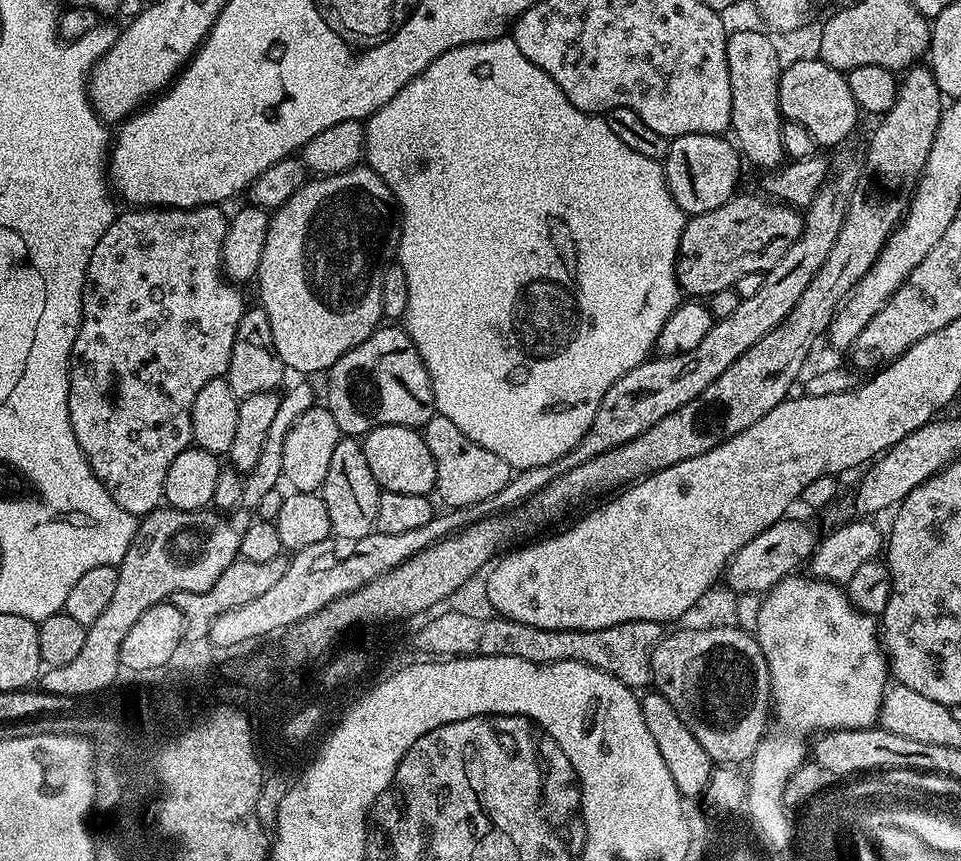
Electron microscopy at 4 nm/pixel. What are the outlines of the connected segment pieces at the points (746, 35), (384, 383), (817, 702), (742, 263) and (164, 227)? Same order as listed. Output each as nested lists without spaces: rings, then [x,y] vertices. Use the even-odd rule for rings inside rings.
[[[756,27],[752,30],[740,30],[737,33],[728,34],[726,62],[730,70],[730,106],[732,107],[730,132],[741,157],[747,163],[749,160],[750,163],[757,164],[760,168],[768,168],[764,170],[776,170],[786,160],[782,146],[782,130],[785,121],[780,115],[780,103],[778,102],[778,86],[782,67],[778,62],[771,35],[767,31],[764,32]]]
[[[400,326],[377,328],[370,334],[370,338],[366,338],[366,342],[358,342],[354,350],[342,354],[342,358],[338,358],[338,362],[334,362],[334,366],[328,369],[326,379],[328,379],[326,406],[330,414],[334,414],[334,422],[338,422],[344,436],[363,438],[378,426],[406,426],[420,430],[426,422],[430,422],[432,416],[437,415],[430,374],[414,342]]]
[[[793,574],[787,576],[785,580],[778,582],[766,593],[760,602],[758,626],[754,630],[754,635],[760,644],[760,649],[766,658],[766,666],[768,667],[770,704],[774,709],[774,727],[758,742],[758,750],[754,750],[750,761],[750,767],[752,767],[752,769],[747,769],[746,779],[748,781],[748,788],[756,788],[756,792],[760,792],[760,796],[768,796],[768,800],[772,800],[772,796],[784,796],[786,782],[790,782],[794,770],[798,770],[800,765],[805,763],[807,756],[804,755],[806,755],[807,752],[809,755],[810,752],[809,741],[808,744],[804,741],[808,735],[811,737],[813,734],[823,734],[838,728],[873,727],[880,719],[880,707],[884,701],[885,691],[890,684],[888,658],[885,656],[882,647],[882,636],[878,631],[877,617],[869,616],[868,613],[862,611],[861,608],[854,607],[852,601],[848,599],[847,591],[845,591],[841,585],[834,584],[830,580],[817,580],[815,578],[809,578],[807,575],[805,575],[806,577],[800,575],[801,574]]]
[[[737,194],[718,206],[718,210],[698,214],[685,223],[680,239],[680,255],[676,257],[676,281],[687,295],[688,292],[692,295],[689,297],[707,298],[718,290],[735,288],[738,278],[746,274],[769,272],[778,258],[782,258],[782,254],[786,254],[786,250],[790,250],[790,246],[800,237],[804,229],[803,215],[791,204],[760,196]]]
[[[207,204],[201,208],[154,208],[136,206],[131,210],[121,211],[111,226],[98,238],[98,246],[94,246],[94,254],[90,254],[88,276],[84,280],[84,297],[82,297],[82,318],[80,329],[74,338],[72,359],[68,365],[68,409],[70,410],[70,426],[74,426],[74,438],[78,438],[78,446],[82,446],[84,457],[92,467],[92,473],[102,482],[102,486],[130,515],[143,518],[149,512],[161,507],[164,500],[164,483],[166,470],[170,470],[170,462],[182,454],[193,443],[192,411],[194,398],[202,386],[211,380],[227,377],[230,366],[230,350],[234,350],[234,334],[238,334],[238,322],[242,322],[246,311],[244,296],[239,287],[233,284],[222,271],[222,242],[226,238],[229,217],[224,216],[225,209],[215,204]]]

